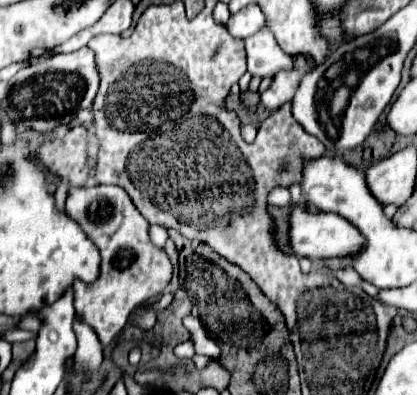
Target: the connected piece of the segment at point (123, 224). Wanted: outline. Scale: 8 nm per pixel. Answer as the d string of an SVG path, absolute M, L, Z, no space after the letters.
M92 185L92 187L70 187L66 199L66 213L74 219L86 237L100 251L100 275L92 283L80 279L72 285L74 307L84 323L92 325L104 347L118 335L126 325L132 305L162 293L172 277L172 265L164 249L152 247L148 239L150 223L138 213L128 193L118 185Z

